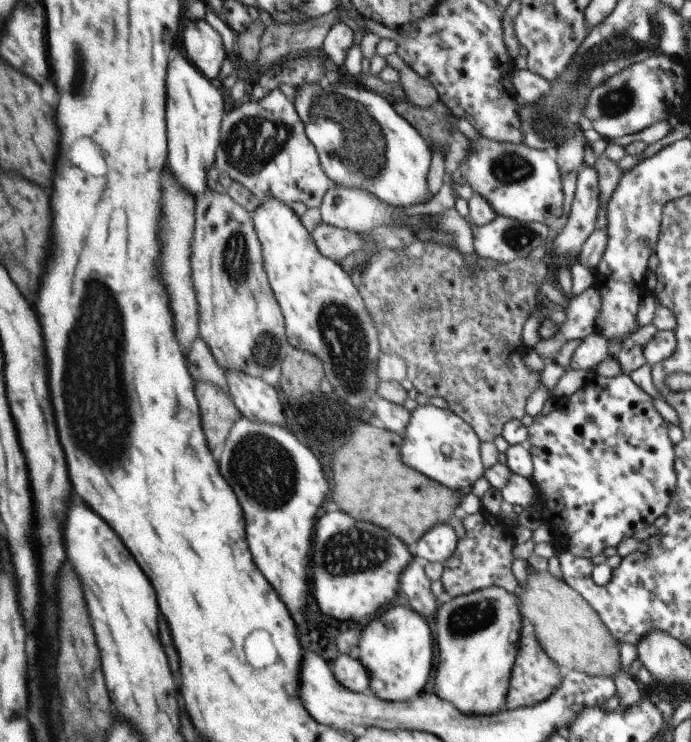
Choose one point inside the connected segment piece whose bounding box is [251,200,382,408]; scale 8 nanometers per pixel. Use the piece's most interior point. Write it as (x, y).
(324, 314)

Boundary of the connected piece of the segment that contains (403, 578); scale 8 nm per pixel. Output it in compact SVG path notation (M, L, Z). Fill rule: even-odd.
M413 555L412 562L400 574L400 588L406 594L410 607L424 617L432 627L439 605L432 594L432 581L425 574L425 561Z

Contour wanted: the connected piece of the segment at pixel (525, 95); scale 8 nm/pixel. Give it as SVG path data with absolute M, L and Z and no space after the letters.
M516 69L515 71L516 74L513 74L511 80L520 105L533 107L534 104L540 102L540 98L544 94L550 92L551 84L548 80L544 80L542 76L538 76L528 69Z

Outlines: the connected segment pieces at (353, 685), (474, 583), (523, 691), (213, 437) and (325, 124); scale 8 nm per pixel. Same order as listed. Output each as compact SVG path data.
M342 654L334 666L332 666L334 678L348 690L356 693L370 693L370 678L368 672L362 662L356 658L350 658L346 654Z
M484 508L476 514L463 516L466 536L458 539L456 550L446 562L443 562L444 570L440 582L448 596L464 596L490 586L506 588L514 595L522 592L521 584L512 572L512 549L516 545L515 538L512 529L506 526L501 518L501 515L494 516Z
M522 617L522 632L520 632L520 650L516 652L516 664L512 666L510 686L506 694L506 709L518 709L534 706L534 704L546 700L562 684L559 669L556 668L554 660L544 652L540 646L534 624Z
M197 382L196 392L200 400L200 414L202 414L202 428L210 448L222 444L230 434L232 425L236 424L242 414L236 405L216 386L209 382Z
M319 83L302 84L296 88L293 101L300 120L304 122L307 137L319 153L322 168L329 176L331 183L348 188L362 188L376 196L380 202L404 208L412 204L428 201L428 174L432 162L431 148L420 133L400 116L391 100L386 100L376 92L353 83L336 83L335 92L326 91L326 85Z

